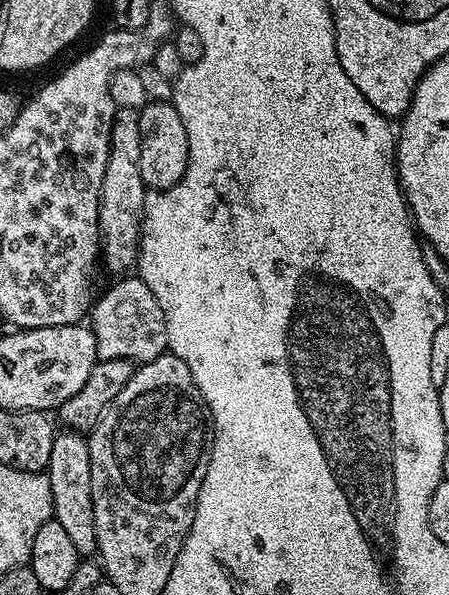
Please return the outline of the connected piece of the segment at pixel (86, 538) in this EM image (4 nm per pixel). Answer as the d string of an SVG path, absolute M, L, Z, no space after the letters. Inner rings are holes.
M63 430L53 442L53 454L49 454L49 466L46 470L49 486L53 494L52 517L61 522L69 533L73 546L77 546L80 557L91 558L98 553L97 526L93 522L93 490L91 489L91 459L89 458L89 440L82 432Z

